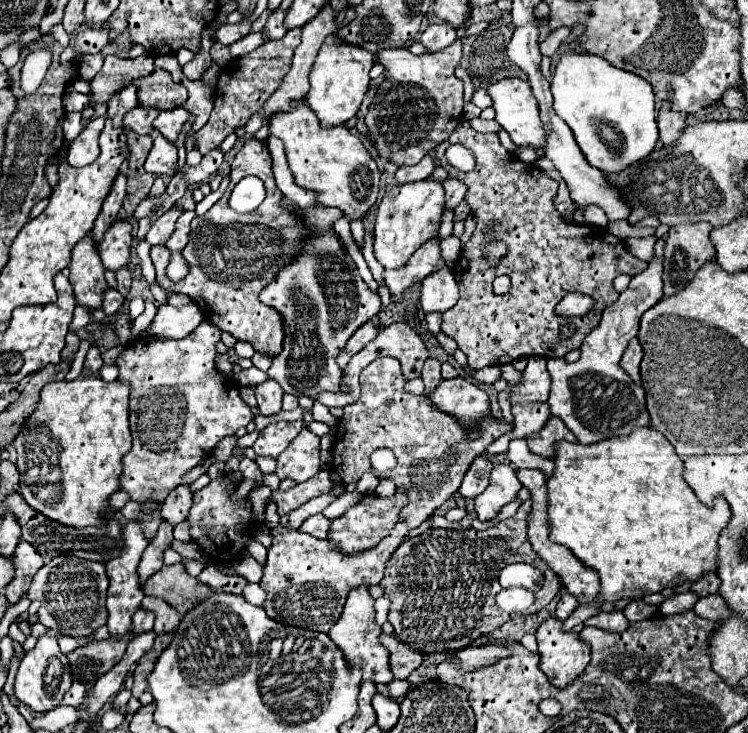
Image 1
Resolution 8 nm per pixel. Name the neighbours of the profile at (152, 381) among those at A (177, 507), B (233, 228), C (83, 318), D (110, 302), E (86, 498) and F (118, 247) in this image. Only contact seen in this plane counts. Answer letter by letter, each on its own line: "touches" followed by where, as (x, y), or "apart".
A: touches (170, 491)
B: touches (213, 324)
C: apart
D: apart
E: touches (129, 428)
F: apart

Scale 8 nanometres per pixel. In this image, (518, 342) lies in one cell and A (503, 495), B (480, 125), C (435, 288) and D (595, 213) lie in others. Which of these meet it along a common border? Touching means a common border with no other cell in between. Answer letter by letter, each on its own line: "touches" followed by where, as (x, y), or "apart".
A: apart
B: touches (478, 131)
C: touches (458, 290)
D: touches (594, 225)

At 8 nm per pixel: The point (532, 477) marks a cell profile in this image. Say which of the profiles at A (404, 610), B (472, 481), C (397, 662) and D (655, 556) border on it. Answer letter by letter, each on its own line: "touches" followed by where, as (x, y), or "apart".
A: touches (536, 552)
B: apart
C: apart
D: touches (569, 548)

